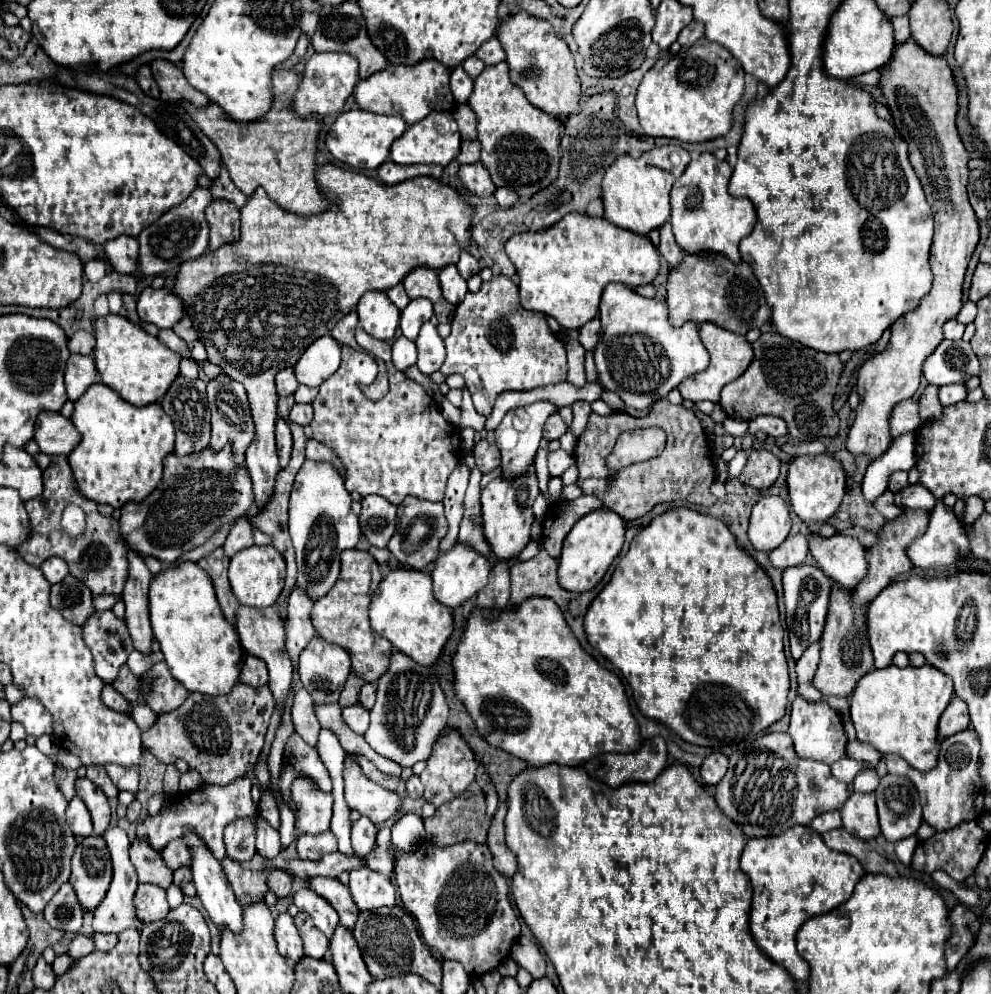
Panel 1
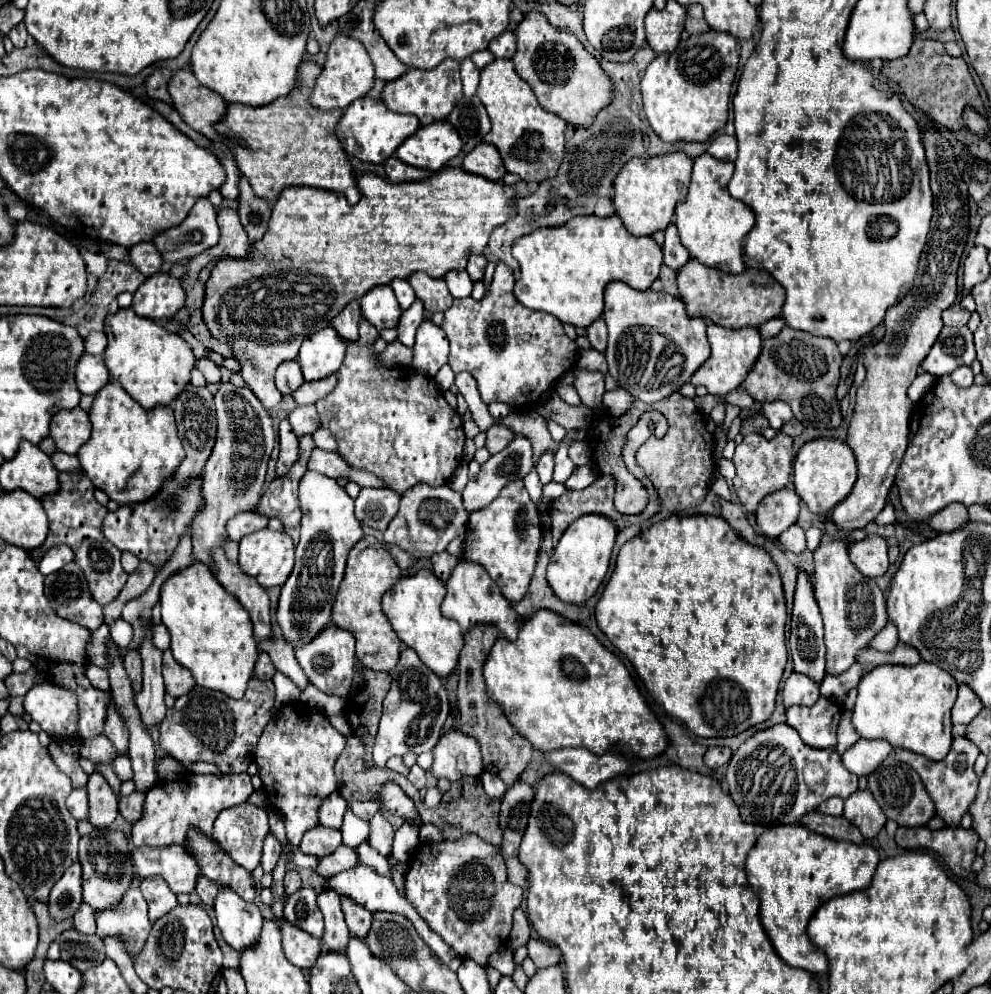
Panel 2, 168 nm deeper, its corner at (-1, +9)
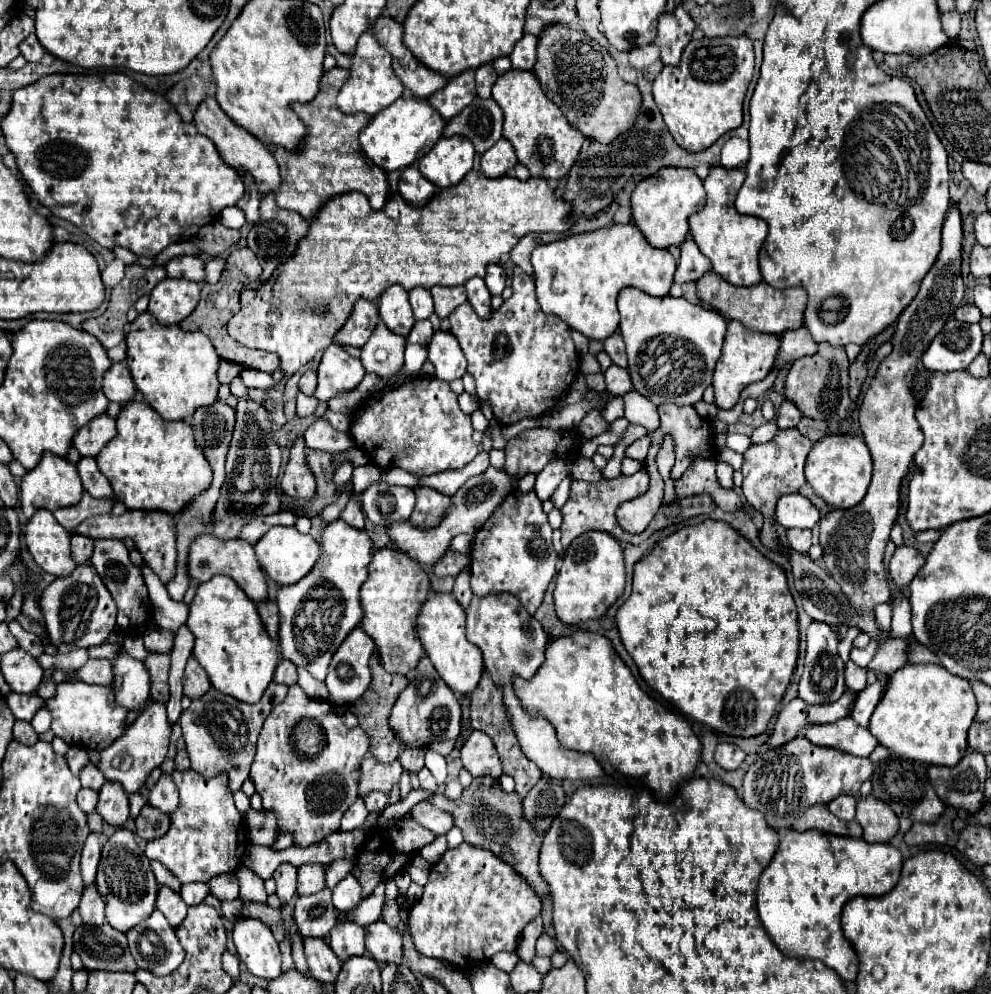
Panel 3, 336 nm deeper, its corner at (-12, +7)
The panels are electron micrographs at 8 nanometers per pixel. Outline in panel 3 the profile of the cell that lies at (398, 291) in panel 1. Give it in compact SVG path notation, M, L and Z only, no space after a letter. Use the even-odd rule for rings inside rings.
M416 287L410 291L410 303L414 309L416 319L428 319L434 313L434 303L432 303L432 295L428 289Z

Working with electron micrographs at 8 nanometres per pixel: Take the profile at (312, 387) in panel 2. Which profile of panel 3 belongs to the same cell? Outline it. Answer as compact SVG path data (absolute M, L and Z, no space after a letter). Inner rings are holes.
M298 393L298 409L296 409L296 415L302 419L302 417L308 417L316 411L318 407L318 399L314 397L306 397L306 395L300 395Z

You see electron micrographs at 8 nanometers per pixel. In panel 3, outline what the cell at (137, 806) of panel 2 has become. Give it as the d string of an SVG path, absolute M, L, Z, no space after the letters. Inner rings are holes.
M144 805L140 815L136 817L136 835L142 837L144 841L152 841L162 837L170 829L170 817L160 813L152 805Z

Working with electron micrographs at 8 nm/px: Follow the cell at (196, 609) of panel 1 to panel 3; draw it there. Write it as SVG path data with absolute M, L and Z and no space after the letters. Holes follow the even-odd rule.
M214 575L210 581L198 585L196 597L190 605L190 617L188 617L186 625L196 637L192 655L206 669L212 687L216 687L218 691L222 691L238 701L258 703L258 699L264 695L266 687L272 681L272 675L280 661L280 653L278 653L278 643L270 639L270 635L260 619L260 613L258 613L256 605L248 599L248 595L226 575Z

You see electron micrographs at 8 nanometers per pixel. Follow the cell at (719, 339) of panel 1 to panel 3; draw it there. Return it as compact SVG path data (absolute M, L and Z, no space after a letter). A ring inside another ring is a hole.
M730 321L728 331L726 331L726 339L724 339L724 347L722 347L722 355L716 363L714 381L712 381L716 407L718 409L732 409L740 401L740 393L750 383L758 383L770 373L778 351L780 351L780 337L768 335L768 333L756 333L756 331L746 329L738 321Z

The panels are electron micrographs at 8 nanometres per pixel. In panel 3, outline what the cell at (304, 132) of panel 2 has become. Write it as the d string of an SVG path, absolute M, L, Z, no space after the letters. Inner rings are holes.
M336 67L332 71L326 71L322 75L322 87L316 99L310 103L292 105L294 111L300 115L300 119L308 127L308 137L304 143L306 147L302 147L298 153L290 153L280 147L272 149L282 173L282 183L276 189L278 207L298 211L308 221L322 209L324 203L328 203L330 197L336 197L342 193L362 191L370 199L370 205L374 211L380 211L386 205L386 199L390 195L386 171L370 163L370 159L366 159L366 155L362 155L362 149L358 147L358 135L362 127L370 121L370 115L364 115L364 113L346 115L338 111L336 95L346 83L346 79L350 79L348 69Z

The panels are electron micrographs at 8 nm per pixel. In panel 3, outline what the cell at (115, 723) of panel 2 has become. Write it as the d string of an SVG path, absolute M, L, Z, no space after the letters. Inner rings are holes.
M120 653L112 661L112 671L112 689L120 705L126 709L136 709L150 697L150 673L142 661L130 657L128 653Z

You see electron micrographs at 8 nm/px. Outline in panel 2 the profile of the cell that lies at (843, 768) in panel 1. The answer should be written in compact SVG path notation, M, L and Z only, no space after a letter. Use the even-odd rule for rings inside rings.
M845 713L841 717L841 723L839 723L839 731L837 731L837 747L835 751L839 755L843 755L847 751L847 747L851 747L855 741L859 739L859 735L855 733L853 725L851 725L851 713Z

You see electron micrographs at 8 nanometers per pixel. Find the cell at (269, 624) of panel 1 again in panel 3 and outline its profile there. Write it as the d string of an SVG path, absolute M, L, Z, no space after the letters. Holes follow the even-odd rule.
M202 533L198 535L198 539L194 539L194 543L190 545L190 551L188 551L188 577L198 581L198 583L204 583L208 579L212 579L214 575L222 573L222 575L228 575L232 577L238 587L242 587L242 591L254 601L258 603L260 599L266 599L266 581L264 581L264 573L258 565L258 559L254 555L254 549L250 543L242 541L242 539L218 539L216 535L212 533Z

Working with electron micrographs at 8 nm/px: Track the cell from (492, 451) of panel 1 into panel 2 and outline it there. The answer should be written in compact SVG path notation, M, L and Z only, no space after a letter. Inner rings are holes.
M493 425L493 427L489 427L485 433L487 433L487 443L485 443L485 447L489 449L491 455L495 455L495 453L499 453L501 449L505 449L505 447L509 445L509 441L513 439L513 431L507 429L507 427L501 427L501 425Z

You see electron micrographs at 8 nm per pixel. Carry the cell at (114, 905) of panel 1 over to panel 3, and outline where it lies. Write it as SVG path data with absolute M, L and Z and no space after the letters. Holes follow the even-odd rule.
M154 911L142 925L130 929L126 937L136 965L158 977L176 971L186 957L176 929L160 911Z

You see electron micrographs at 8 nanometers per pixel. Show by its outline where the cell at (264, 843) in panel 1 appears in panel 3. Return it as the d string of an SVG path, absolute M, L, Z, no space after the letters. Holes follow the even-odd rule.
M282 863L276 871L274 871L274 881L276 881L276 895L282 901L282 905L288 905L290 899L296 895L296 867L290 863Z

